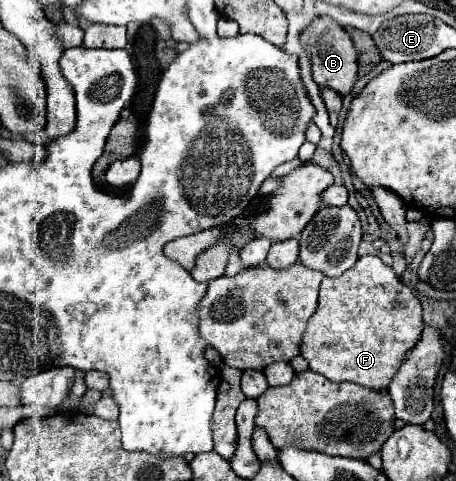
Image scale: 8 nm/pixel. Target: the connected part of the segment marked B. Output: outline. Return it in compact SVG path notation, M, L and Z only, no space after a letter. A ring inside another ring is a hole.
M323 16L317 18L303 34L301 34L303 46L311 52L313 58L313 78L321 88L331 88L339 92L341 96L349 94L357 82L357 50L353 46L351 36L331 18Z

